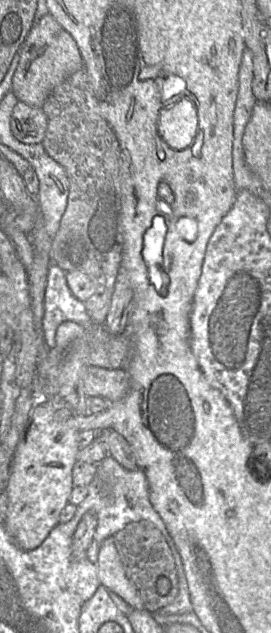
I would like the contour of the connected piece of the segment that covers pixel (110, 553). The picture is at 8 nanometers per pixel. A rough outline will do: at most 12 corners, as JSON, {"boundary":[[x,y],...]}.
{"boundary":[[114,536],[101,543],[97,570],[100,585],[133,609],[144,608],[125,574]]}

